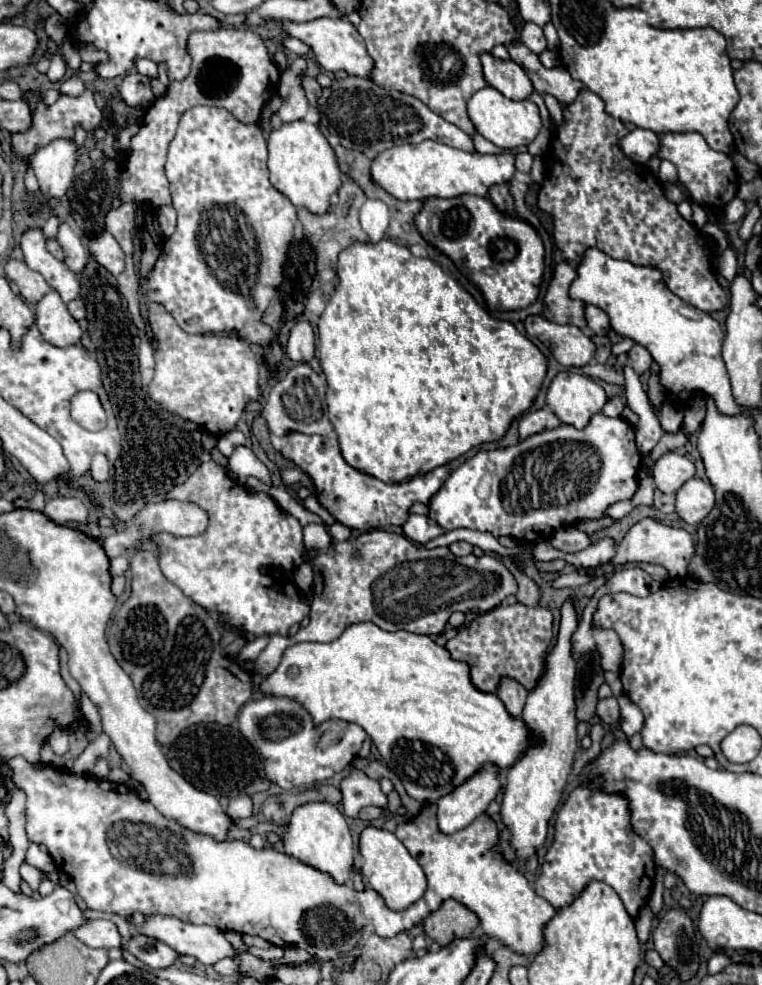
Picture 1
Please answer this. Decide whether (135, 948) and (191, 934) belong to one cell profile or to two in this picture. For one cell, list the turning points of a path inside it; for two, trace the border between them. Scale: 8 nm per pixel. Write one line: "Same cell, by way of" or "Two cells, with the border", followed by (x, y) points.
Two cells, with the border (134, 931), (169, 945), (179, 954)

